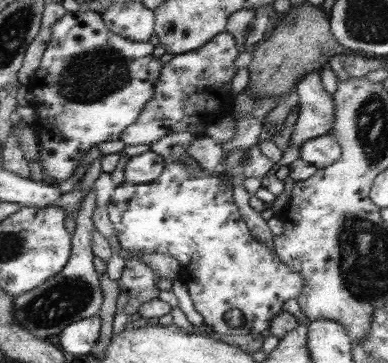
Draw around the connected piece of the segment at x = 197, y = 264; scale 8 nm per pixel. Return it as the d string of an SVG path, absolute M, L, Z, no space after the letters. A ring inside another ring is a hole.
M182 131L181 133L173 133L166 135L156 141L155 143L149 144L150 150L154 151L157 155L165 159L165 169L161 175L151 183L146 184L134 184L130 181L125 180L119 184L112 193L110 197L107 211L111 223L113 223L117 239L119 240L119 255L124 257L128 255L130 251L143 251L144 253L164 253L165 255L172 255L179 265L181 265L181 273L179 274L179 280L181 283L185 283L185 287L188 287L188 292L194 303L195 309L203 315L204 324L207 327L211 327L215 334L220 335L247 335L249 333L260 333L262 335L267 334L271 320L282 311L283 303L288 299L297 299L300 296L302 287L304 286L303 276L293 268L290 268L286 263L283 263L279 256L272 250L269 249L264 243L261 243L261 240L258 240L248 228L246 221L243 219L243 216L240 212L240 207L237 205L235 198L232 194L232 183L222 184L222 177L218 175L220 172L217 171L209 172L201 168L198 173L189 173L187 165L181 161L182 157L187 156L187 148L189 147L191 141L193 141L195 135L189 133L188 131ZM231 309L239 309L243 313L244 321L238 327L232 327L225 320L225 313L231 311Z

